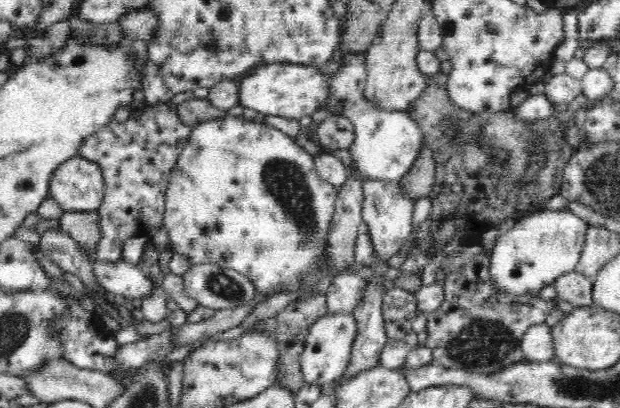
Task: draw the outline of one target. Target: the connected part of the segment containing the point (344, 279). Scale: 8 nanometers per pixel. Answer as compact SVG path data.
M344 271L334 275L327 289L329 312L353 311L364 296L365 279L356 271Z

